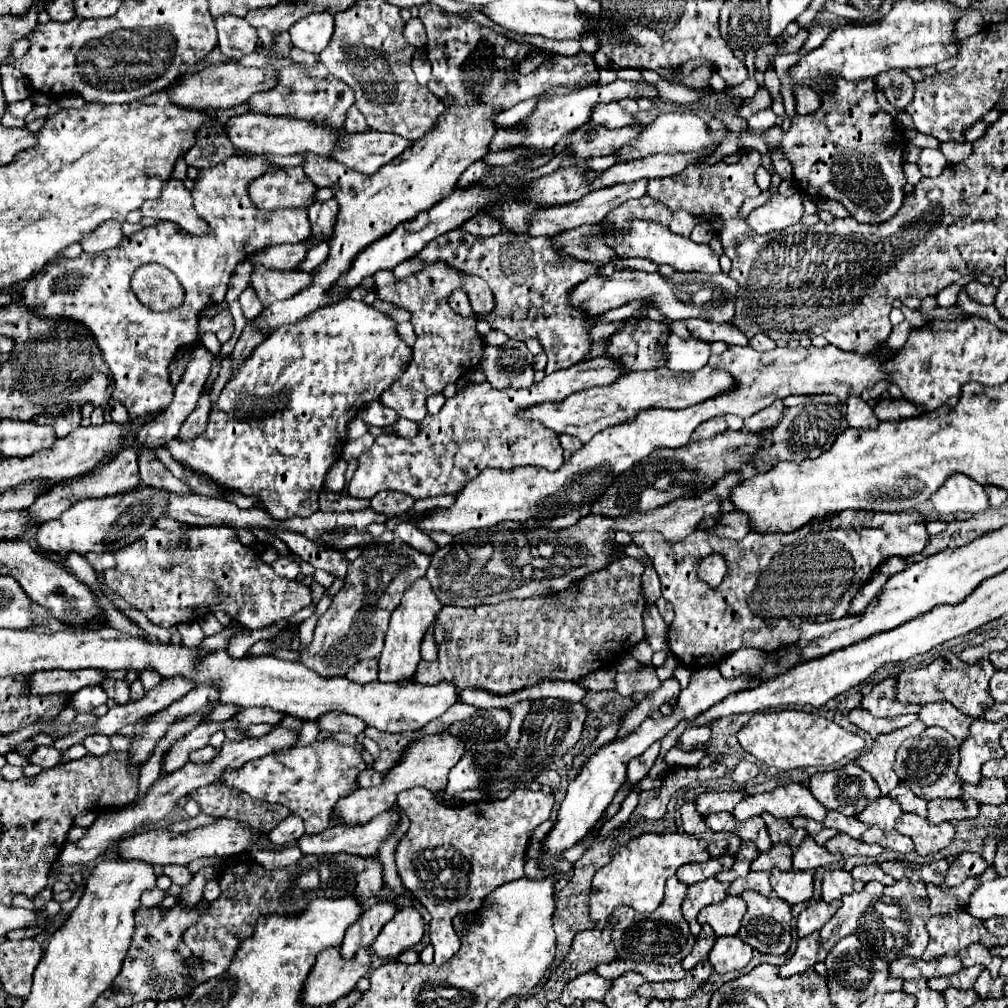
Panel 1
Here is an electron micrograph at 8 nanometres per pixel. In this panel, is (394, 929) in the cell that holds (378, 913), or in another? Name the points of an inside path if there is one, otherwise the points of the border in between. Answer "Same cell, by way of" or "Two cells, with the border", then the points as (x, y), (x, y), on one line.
Two cells, with the border (370, 948), (373, 942), (376, 942), (383, 926), (393, 919), (398, 907)

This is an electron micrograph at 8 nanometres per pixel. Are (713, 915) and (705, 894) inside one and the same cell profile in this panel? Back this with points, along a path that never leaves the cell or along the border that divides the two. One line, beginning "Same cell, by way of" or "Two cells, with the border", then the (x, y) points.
Two cells, with the border (702, 925), (698, 921), (699, 912), (707, 906), (722, 902), (728, 895)

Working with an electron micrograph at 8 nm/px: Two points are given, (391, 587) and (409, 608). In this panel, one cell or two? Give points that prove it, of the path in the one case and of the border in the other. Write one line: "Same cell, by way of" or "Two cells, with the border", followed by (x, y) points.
Two cells, with the border (378, 659), (383, 651), (385, 634), (387, 633), (392, 613), (399, 607), (404, 593), (417, 580), (426, 577)

